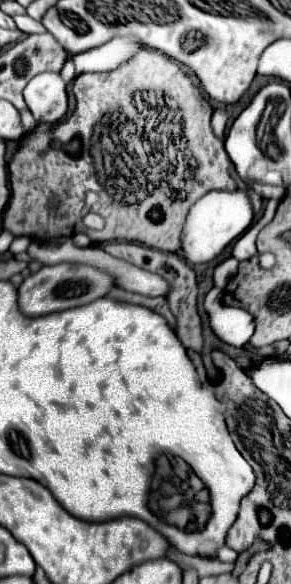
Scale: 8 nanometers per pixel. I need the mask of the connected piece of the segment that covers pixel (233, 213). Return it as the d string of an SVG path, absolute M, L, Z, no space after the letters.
M237 189L233 193L229 191L211 191L207 195L203 195L189 211L185 227L183 227L183 251L223 251L233 239L237 239L239 235L243 235L247 231L247 227L253 221L253 209L251 209L251 201L247 197L247 193L243 189Z

